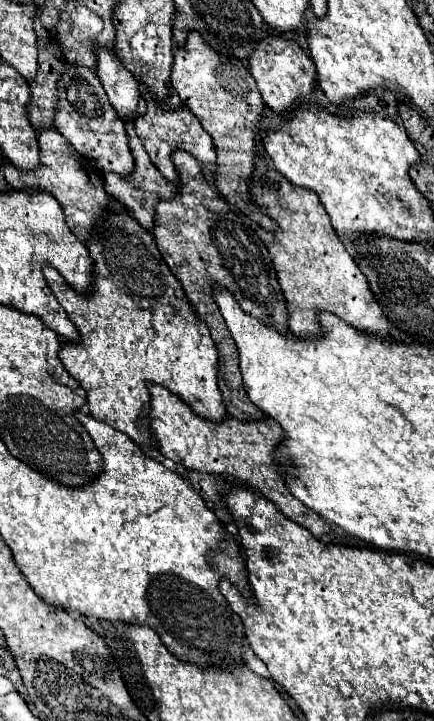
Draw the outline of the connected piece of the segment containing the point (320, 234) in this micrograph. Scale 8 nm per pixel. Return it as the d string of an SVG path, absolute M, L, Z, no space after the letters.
M260 141L256 143L254 153L256 163L252 177L248 179L248 193L250 199L278 223L278 231L274 231L274 241L268 245L268 251L288 303L290 331L296 337L316 337L320 331L318 313L330 311L360 331L376 333L380 337L390 335L390 323L372 291L368 291L368 281L362 271L338 239L318 195L310 189L292 185L280 171L276 171Z

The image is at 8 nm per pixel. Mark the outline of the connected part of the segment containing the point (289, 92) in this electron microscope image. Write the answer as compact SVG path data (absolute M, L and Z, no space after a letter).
M268 35L260 39L256 49L248 55L248 67L258 83L264 103L276 113L290 111L290 107L296 107L316 89L316 67L294 39L286 39L280 35Z

